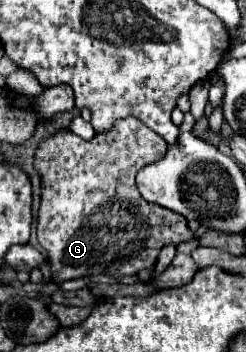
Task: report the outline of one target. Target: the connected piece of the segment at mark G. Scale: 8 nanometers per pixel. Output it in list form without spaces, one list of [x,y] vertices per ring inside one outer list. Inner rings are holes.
[[[132,116],[118,120],[114,130],[96,134],[92,140],[82,140],[72,130],[64,128],[40,144],[36,168],[42,172],[44,184],[38,212],[38,242],[48,252],[52,278],[56,282],[86,276],[96,268],[112,278],[134,276],[156,264],[162,246],[180,244],[194,236],[182,214],[148,204],[134,184],[136,172],[146,164],[162,160],[166,150],[168,144],[162,142],[162,137]]]

